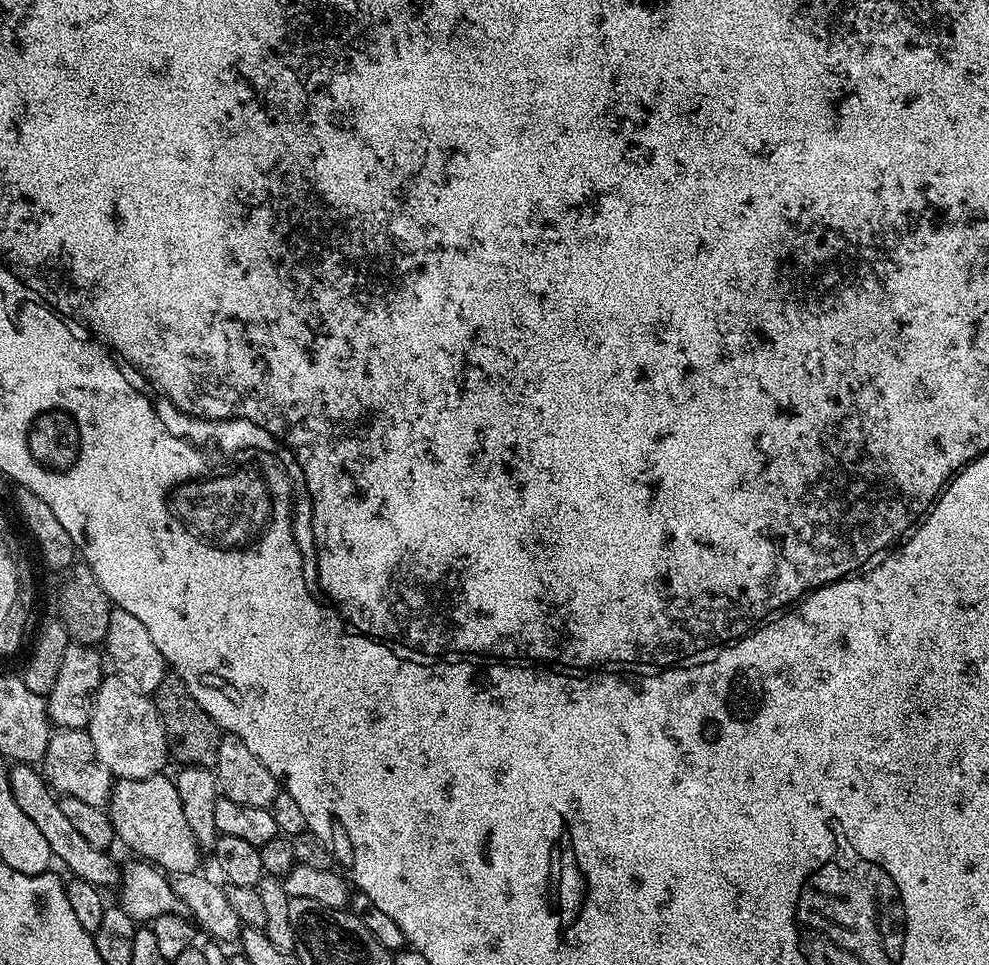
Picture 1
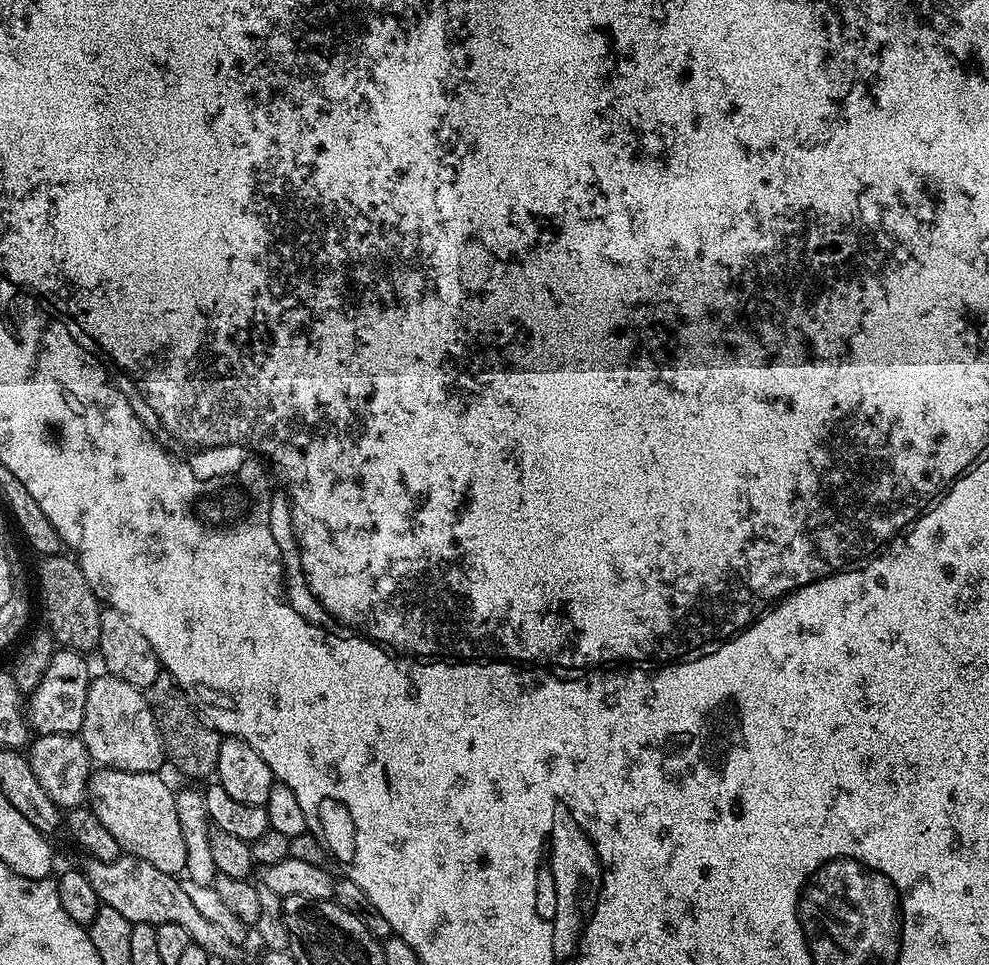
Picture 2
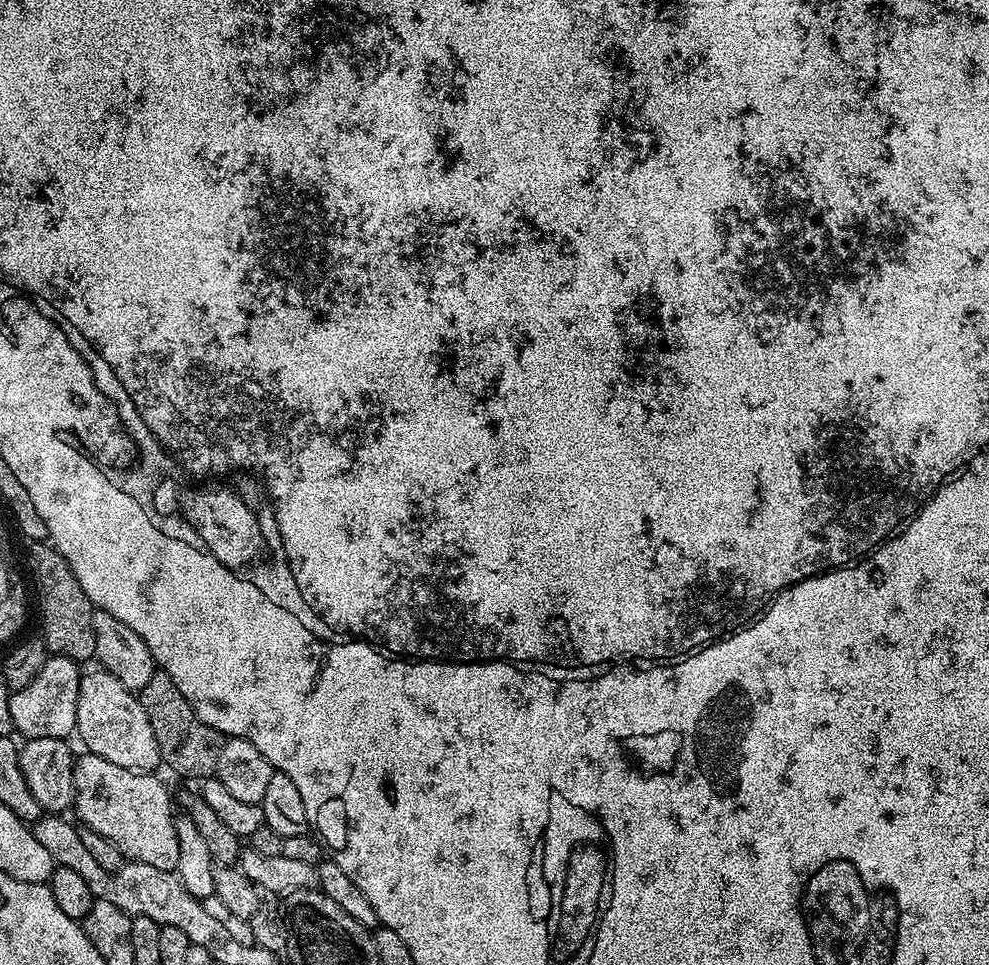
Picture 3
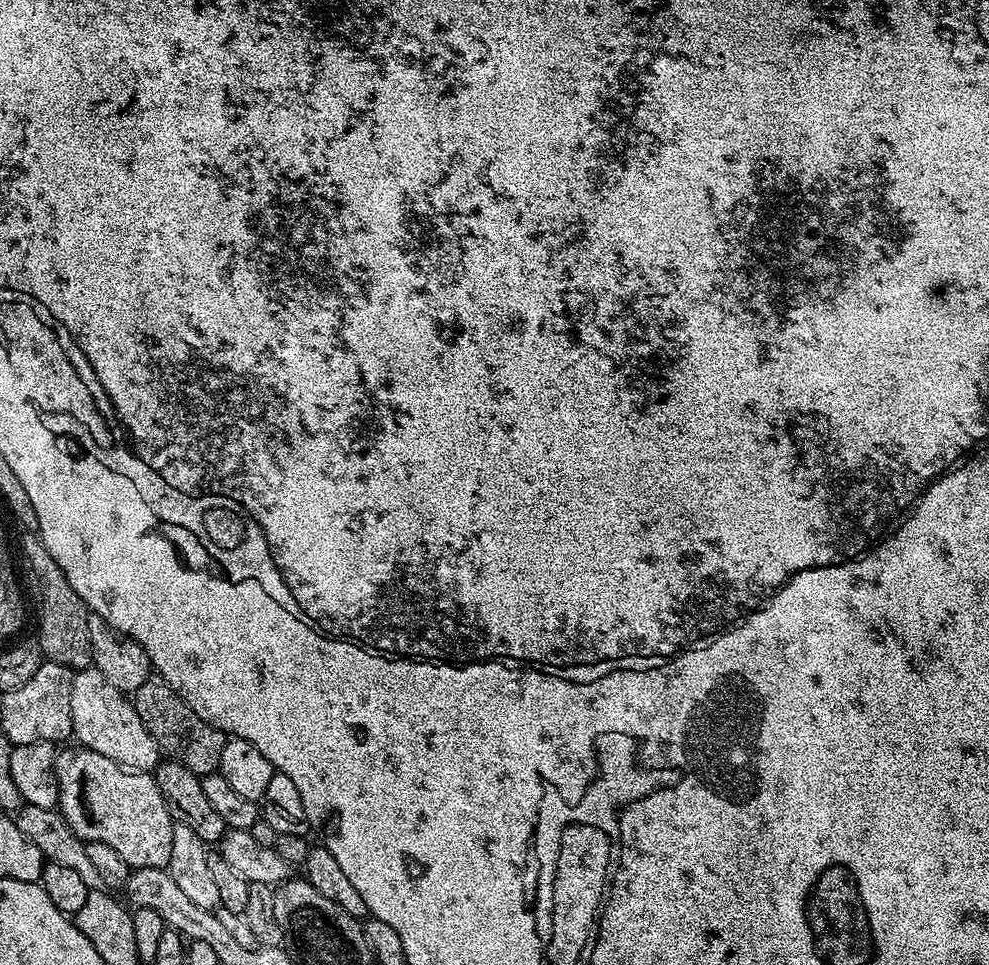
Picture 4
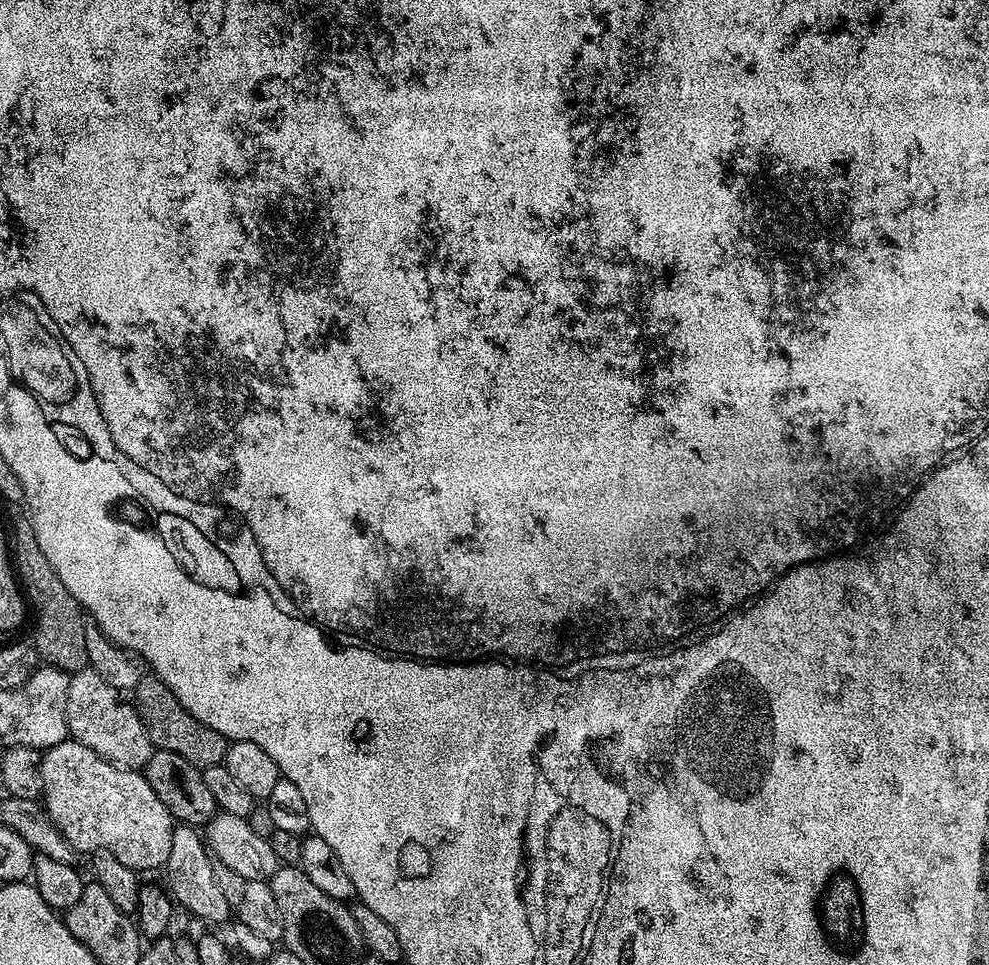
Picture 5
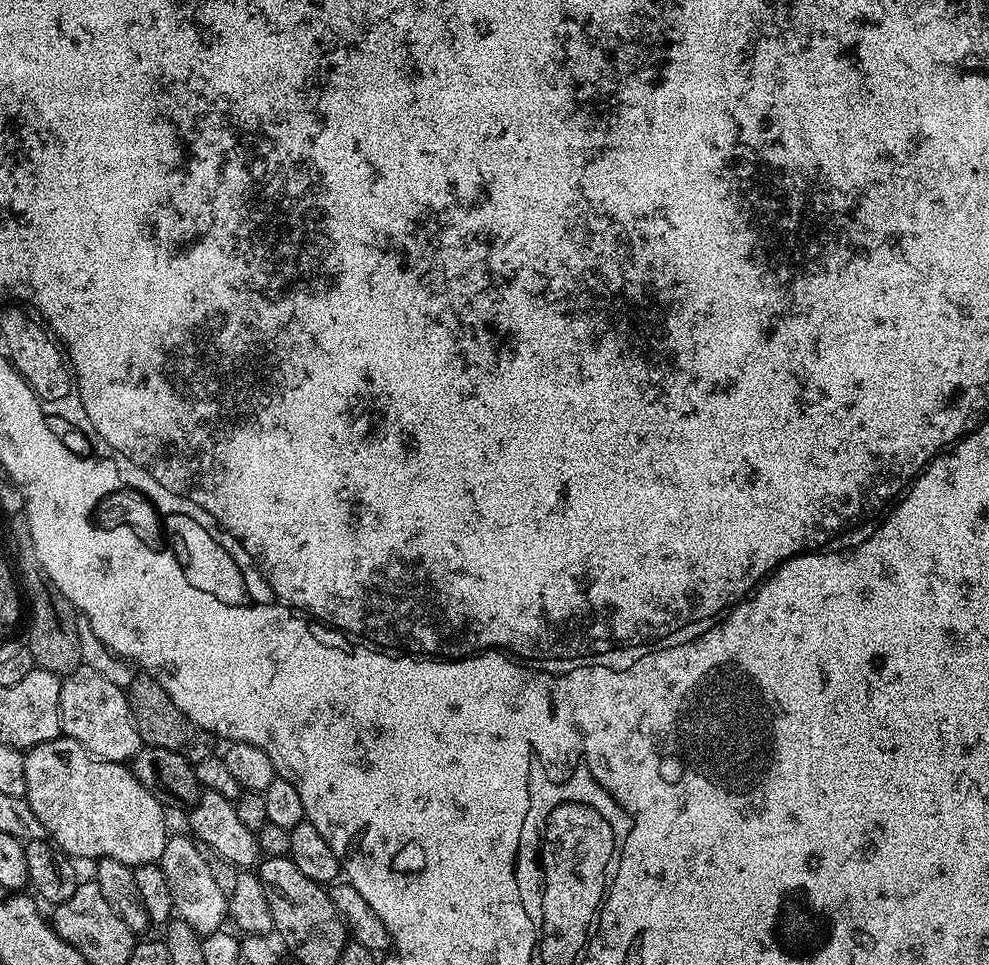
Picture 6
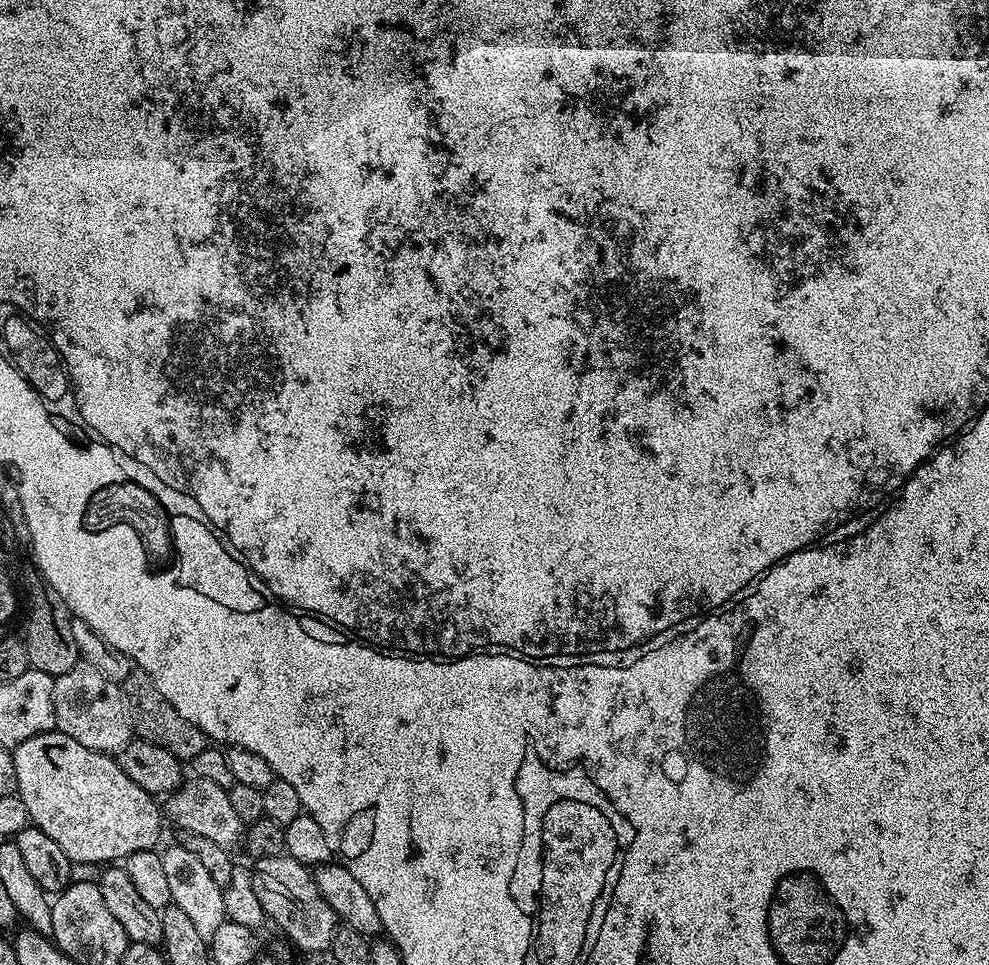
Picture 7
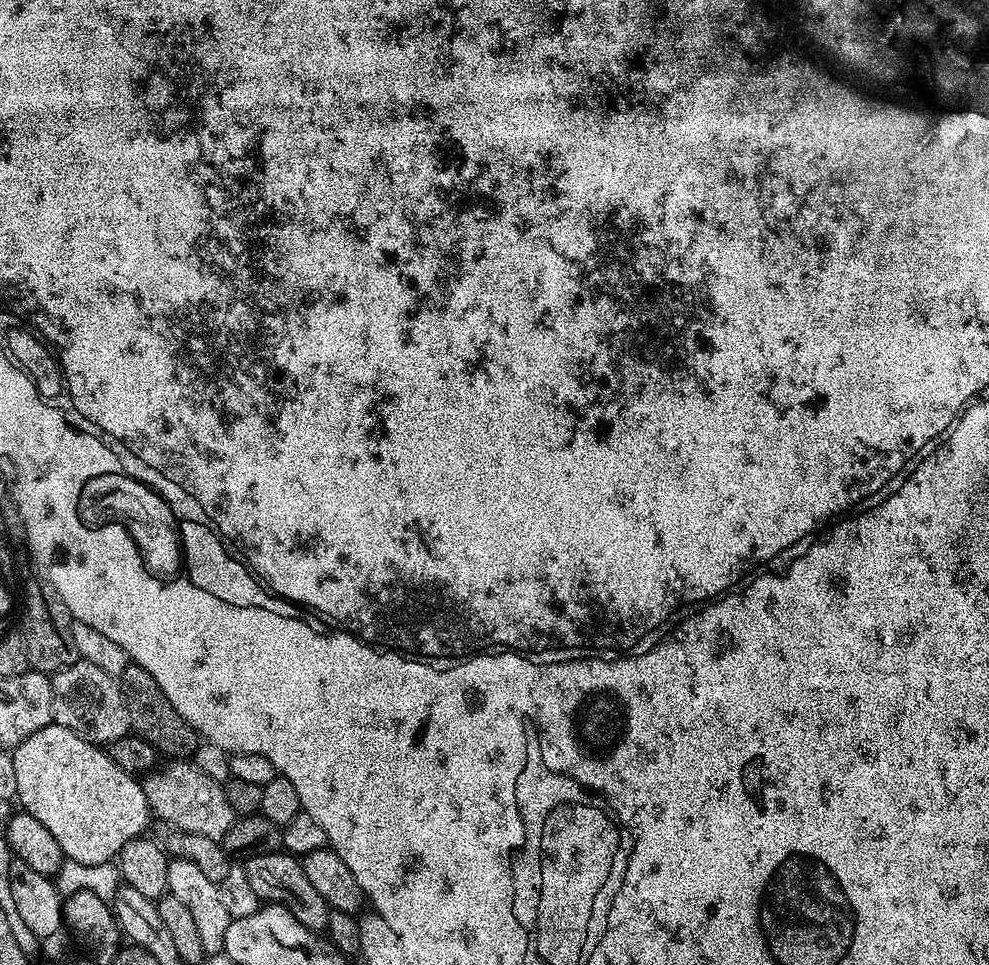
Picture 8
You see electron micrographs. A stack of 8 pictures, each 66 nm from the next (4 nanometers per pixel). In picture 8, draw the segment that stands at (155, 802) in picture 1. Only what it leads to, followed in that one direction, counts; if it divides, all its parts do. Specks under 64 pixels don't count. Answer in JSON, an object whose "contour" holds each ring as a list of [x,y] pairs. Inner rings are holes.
{"contour":[[[53,722],[30,734],[30,738],[14,749],[12,761],[18,781],[15,799],[20,800],[19,807],[38,818],[38,822],[42,822],[42,826],[54,834],[54,842],[58,842],[67,859],[86,866],[106,864],[119,857],[126,842],[141,839],[147,833],[144,831],[153,814],[146,802],[143,783],[133,773],[115,764],[103,747],[78,738],[78,734],[66,730],[66,726]]]}

